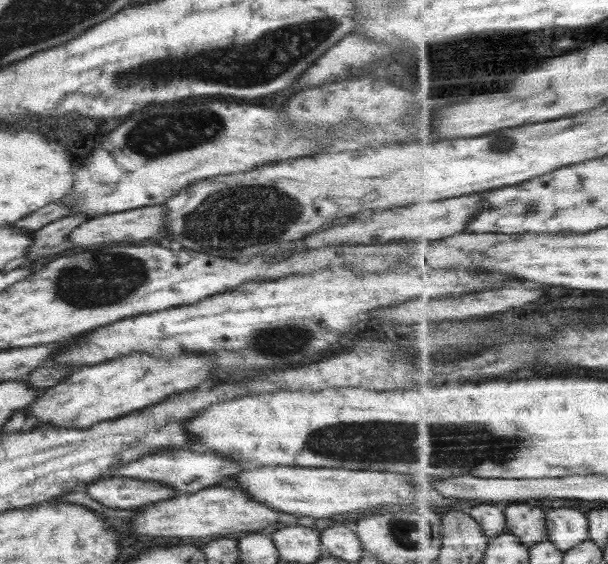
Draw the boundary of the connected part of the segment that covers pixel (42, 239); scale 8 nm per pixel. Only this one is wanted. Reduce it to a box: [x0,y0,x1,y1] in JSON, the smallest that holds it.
[29,215,85,259]

